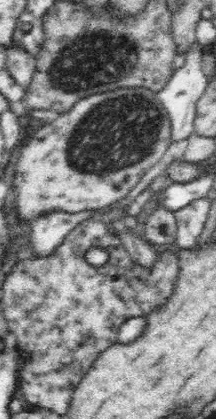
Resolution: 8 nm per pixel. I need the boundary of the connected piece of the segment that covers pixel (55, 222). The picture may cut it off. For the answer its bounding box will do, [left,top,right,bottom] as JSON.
[30,213,96,258]

